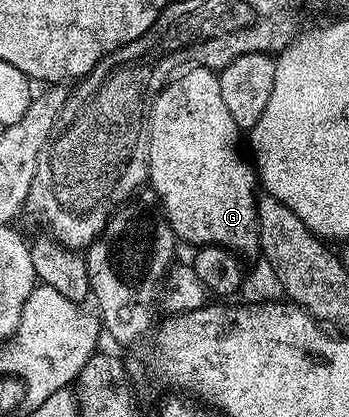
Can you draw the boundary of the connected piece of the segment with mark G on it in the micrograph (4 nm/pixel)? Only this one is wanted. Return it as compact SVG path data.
M189 67L180 75L174 76L172 80L166 84L165 88L157 94L157 98L153 101L153 112L149 114L149 136L147 144L149 147L149 180L148 184L153 185L153 189L157 192L160 208L163 210L165 218L169 221L170 227L173 228L174 234L178 238L181 237L185 241L190 241L193 247L202 246L221 246L229 249L230 252L240 255L242 258L257 257L259 246L257 244L257 199L259 189L259 178L255 172L254 166L241 158L241 153L237 150L237 136L239 130L235 119L231 119L231 114L227 111L227 106L223 103L223 91L219 91L219 76L214 70L204 67Z

